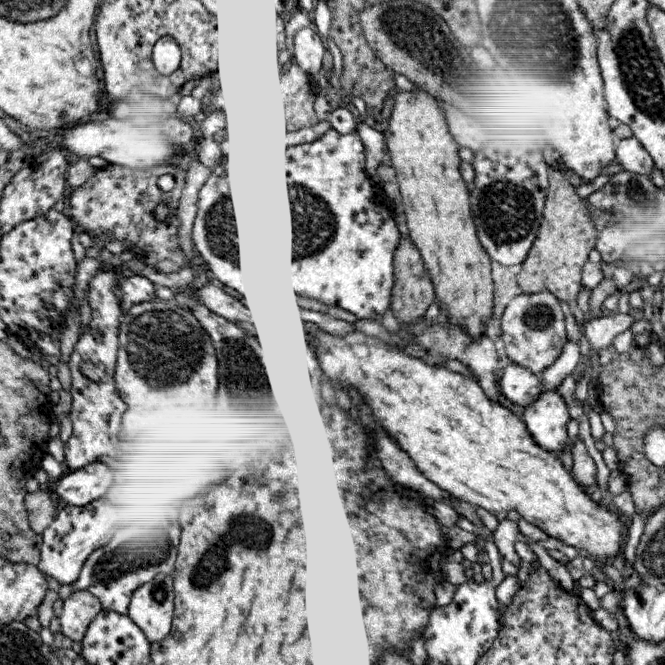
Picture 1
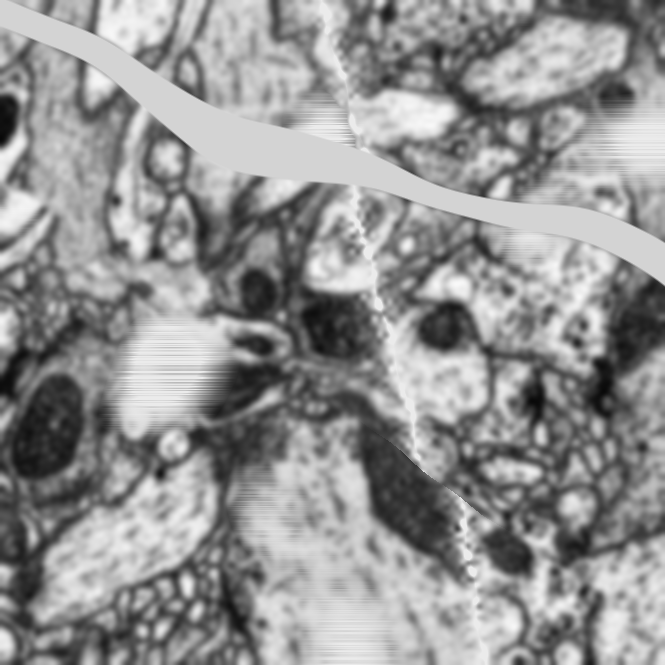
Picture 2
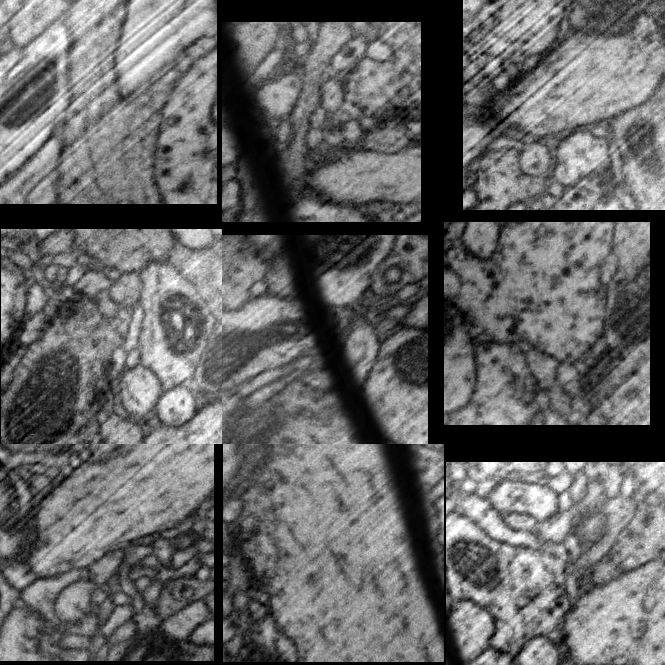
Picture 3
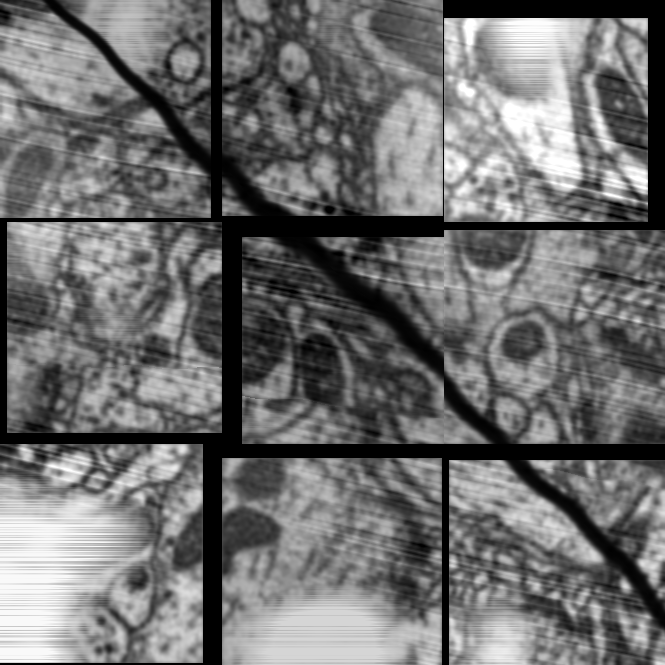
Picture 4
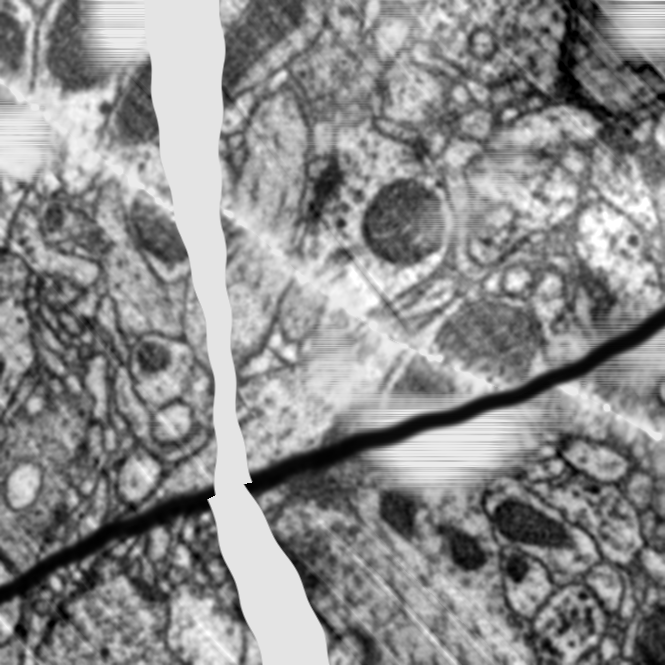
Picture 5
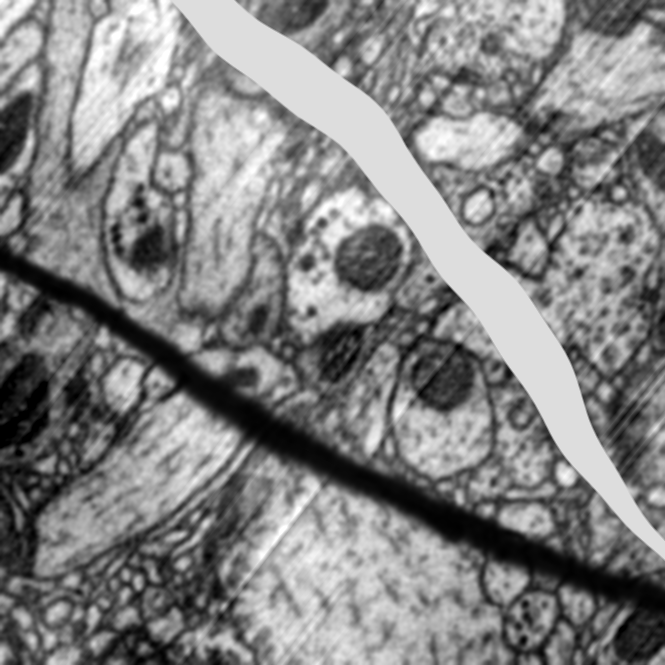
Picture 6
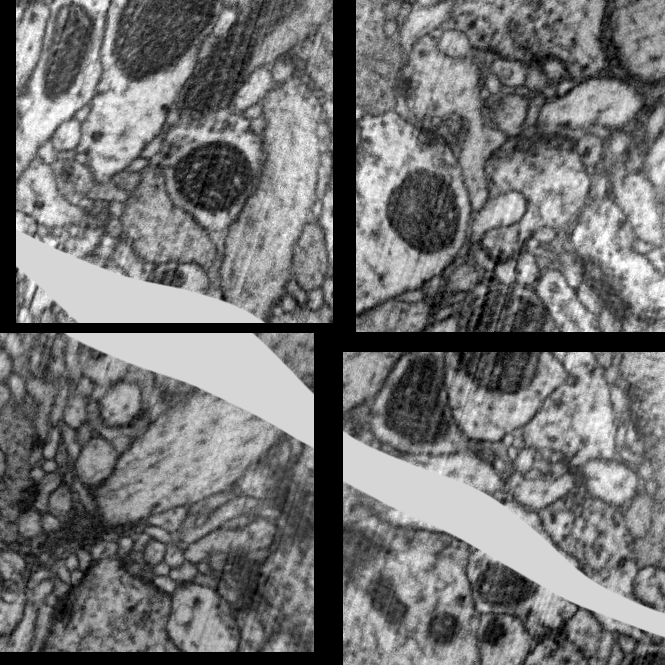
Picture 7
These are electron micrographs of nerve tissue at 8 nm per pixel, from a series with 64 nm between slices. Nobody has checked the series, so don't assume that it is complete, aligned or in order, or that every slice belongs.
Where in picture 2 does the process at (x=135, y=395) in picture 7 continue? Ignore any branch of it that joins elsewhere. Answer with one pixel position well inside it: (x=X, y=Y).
(x=174, y=444)

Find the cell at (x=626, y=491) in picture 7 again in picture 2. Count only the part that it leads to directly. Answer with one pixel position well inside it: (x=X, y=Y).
(x=501, y=470)

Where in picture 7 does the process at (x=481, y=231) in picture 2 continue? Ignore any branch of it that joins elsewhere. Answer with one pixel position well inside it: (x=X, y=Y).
(x=578, y=417)

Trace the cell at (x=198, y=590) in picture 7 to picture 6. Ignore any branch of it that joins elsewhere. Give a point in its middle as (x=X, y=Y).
(x=218, y=645)

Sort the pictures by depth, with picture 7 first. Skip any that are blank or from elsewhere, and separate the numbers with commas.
7, 5, 1, 4, 6, 3, 2

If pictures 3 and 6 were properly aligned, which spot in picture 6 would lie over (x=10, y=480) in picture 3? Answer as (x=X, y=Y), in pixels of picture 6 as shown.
(x=0, y=489)

